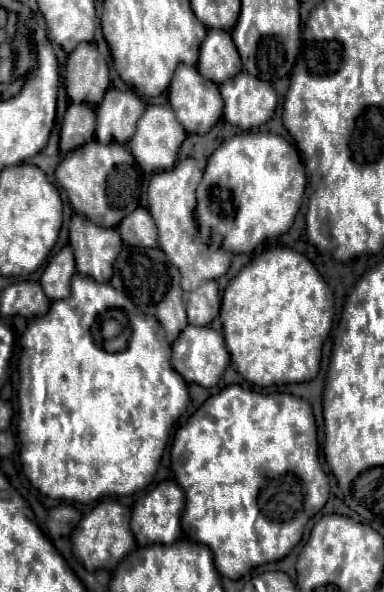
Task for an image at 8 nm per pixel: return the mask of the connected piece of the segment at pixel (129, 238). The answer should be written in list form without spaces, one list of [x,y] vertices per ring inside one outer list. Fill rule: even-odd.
[[[138,206],[128,218],[124,218],[118,228],[122,240],[130,246],[158,246],[158,234],[156,224],[152,222],[152,216],[146,208]]]

